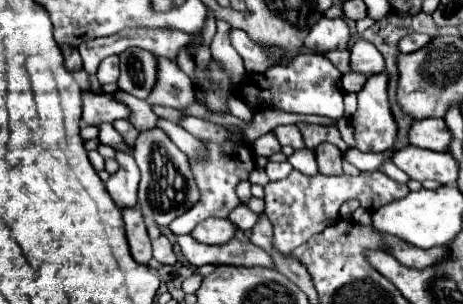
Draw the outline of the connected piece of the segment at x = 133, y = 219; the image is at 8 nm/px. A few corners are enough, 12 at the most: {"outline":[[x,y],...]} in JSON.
{"outline":[[122,208],[136,262],[152,260],[152,242],[138,208]]}

